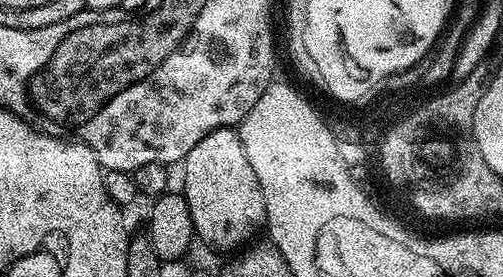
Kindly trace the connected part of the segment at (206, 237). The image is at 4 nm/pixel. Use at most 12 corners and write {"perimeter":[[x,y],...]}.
{"perimeter":[[214,129],[183,159],[195,237],[239,249],[266,222],[241,135]]}

